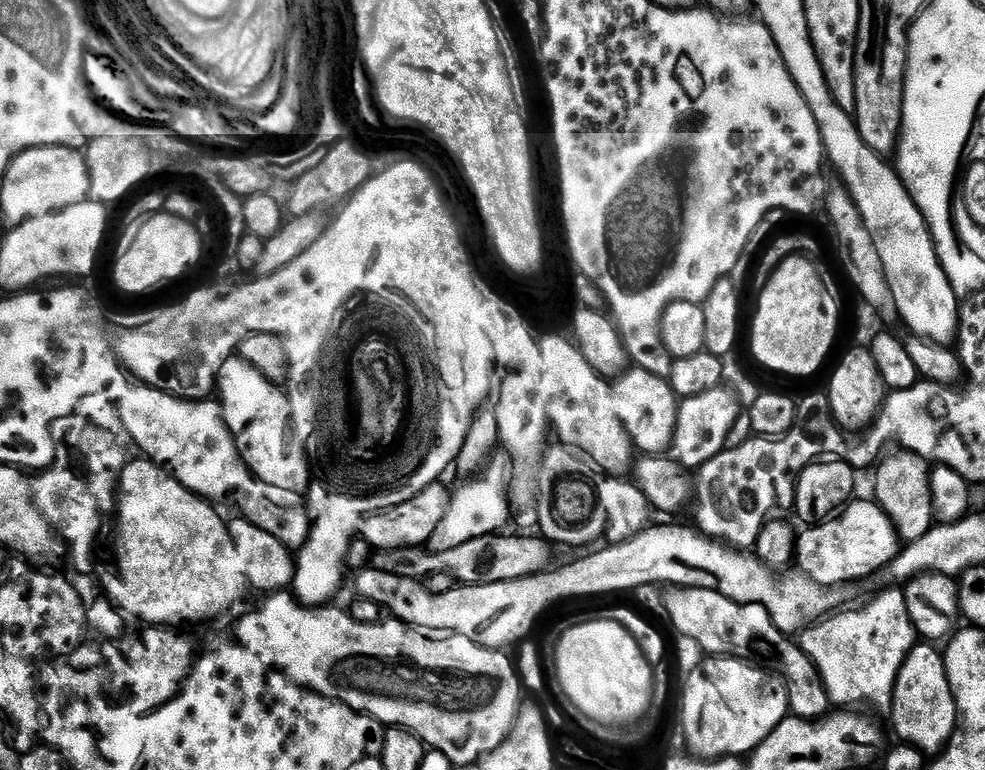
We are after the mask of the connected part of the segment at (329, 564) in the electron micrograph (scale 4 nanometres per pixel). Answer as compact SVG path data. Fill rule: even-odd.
M313 483L306 494L306 507L312 519L312 533L307 543L299 549L292 588L299 603L308 608L327 605L342 584L344 562L357 536L368 541L368 520L374 516L374 496L354 497L345 493L332 493L324 485Z

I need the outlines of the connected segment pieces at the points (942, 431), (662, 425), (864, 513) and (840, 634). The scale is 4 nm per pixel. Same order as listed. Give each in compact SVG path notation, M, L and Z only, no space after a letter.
M954 390L943 392L946 393L938 394L931 400L931 407L928 410L930 415L928 415L927 410L919 412L916 416L916 424L912 424L912 420L908 420L908 412L904 412L904 408L908 408L908 400L915 395L911 391L889 393L881 405L879 415L867 431L866 435L868 436L863 444L858 445L849 456L846 456L847 461L855 469L862 470L862 468L872 462L874 464L879 459L879 456L883 453L882 447L890 440L899 440L901 443L899 445L903 449L918 453L924 459L937 459L940 456L940 440L944 440L944 436L948 436L948 432L952 432L952 408L960 408L960 404L964 404L963 394Z
M633 367L612 384L612 397L614 410L618 410L618 418L622 418L622 426L626 426L633 445L639 451L641 448L641 453L660 456L671 449L672 439L676 437L680 404L675 390L665 377L650 374L644 368Z
M853 499L835 518L827 519L819 526L801 531L796 541L795 559L799 562L799 571L815 579L819 584L842 586L848 581L860 580L863 576L872 576L879 568L887 569L895 556L902 551L902 540L898 535L891 517L881 510L880 505L871 499Z
M897 590L892 596L892 616L876 600L869 602L865 608L856 608L853 612L840 610L823 619L811 628L805 628L799 633L798 643L804 649L804 653L816 663L816 669L820 671L820 680L824 683L824 689L828 692L829 701L833 705L856 706L863 700L876 700L879 696L891 697L896 690L896 680L900 677L904 663L912 649L918 643L918 633L912 625L912 619L908 613L908 607L904 601L903 591Z

